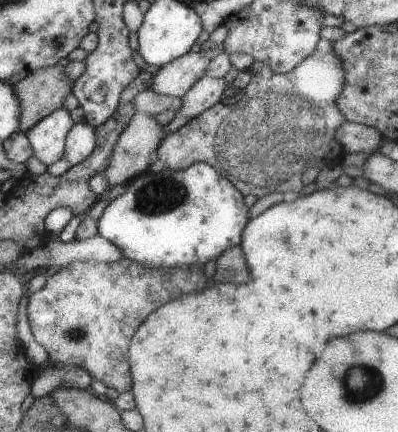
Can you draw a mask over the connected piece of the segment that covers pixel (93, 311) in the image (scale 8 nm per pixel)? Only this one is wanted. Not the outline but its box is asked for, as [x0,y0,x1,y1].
[27,258,210,393]

